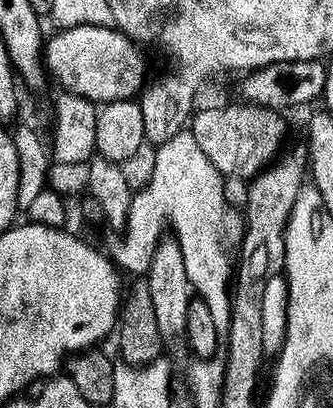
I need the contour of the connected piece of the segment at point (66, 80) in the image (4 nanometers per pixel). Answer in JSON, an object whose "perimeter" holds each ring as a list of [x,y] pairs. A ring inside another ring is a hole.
{"perimeter":[[[71,25],[57,30],[54,38],[44,45],[44,60],[46,71],[51,78],[59,81],[61,88],[70,93],[82,96],[95,103],[134,99],[141,94],[147,84],[146,57],[143,46],[132,38],[121,33],[117,27],[110,25]]]}

